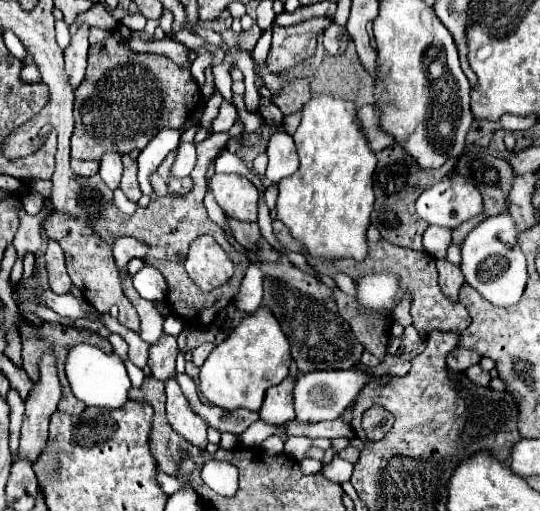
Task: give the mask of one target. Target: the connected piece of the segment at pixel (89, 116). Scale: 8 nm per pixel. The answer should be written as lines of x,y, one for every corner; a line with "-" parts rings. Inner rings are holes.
109,36
105,42
93,46
87,78
83,78
75,92
75,130
71,136
71,158
99,162
99,158
107,152
129,154
131,150
143,150
161,128
181,128
193,114
195,100
199,104
201,92
199,86
195,86
189,68
179,68
165,56
133,52
123,44
123,40
115,40
113,36

